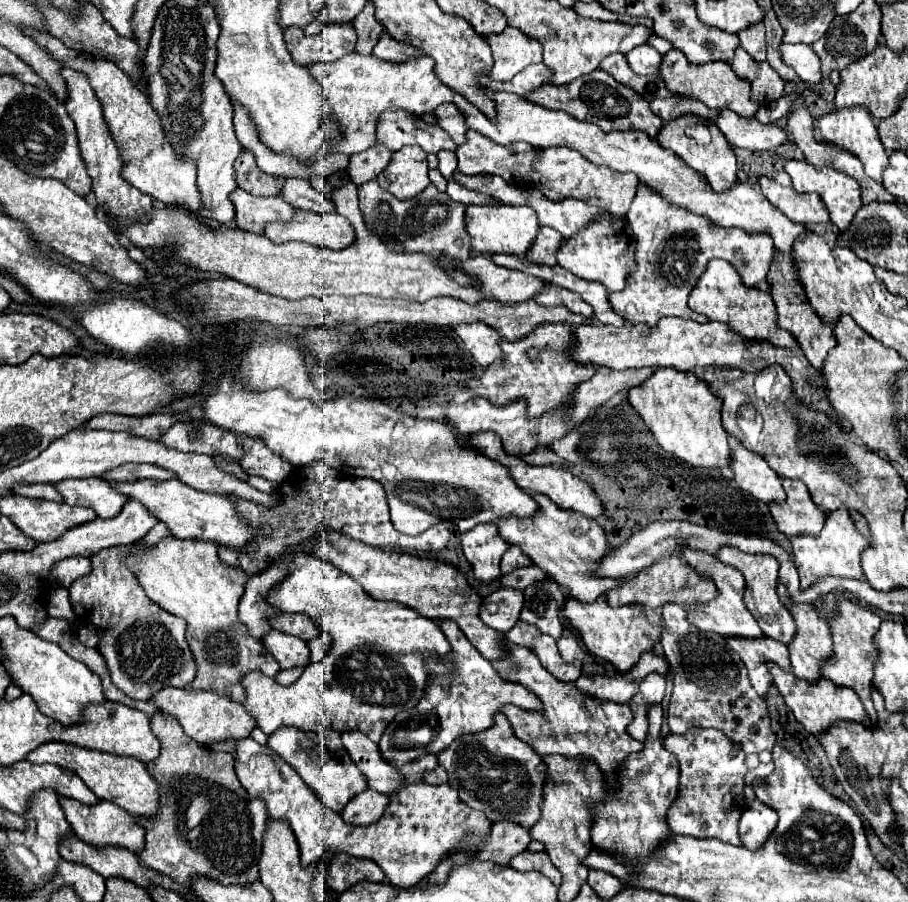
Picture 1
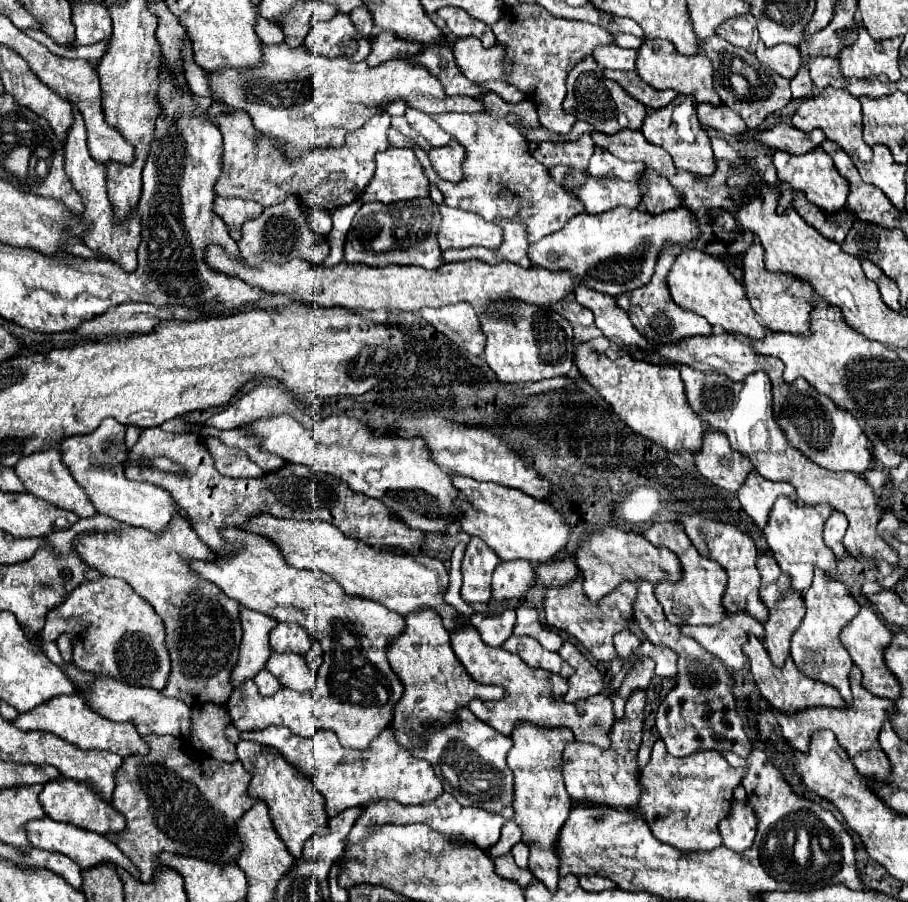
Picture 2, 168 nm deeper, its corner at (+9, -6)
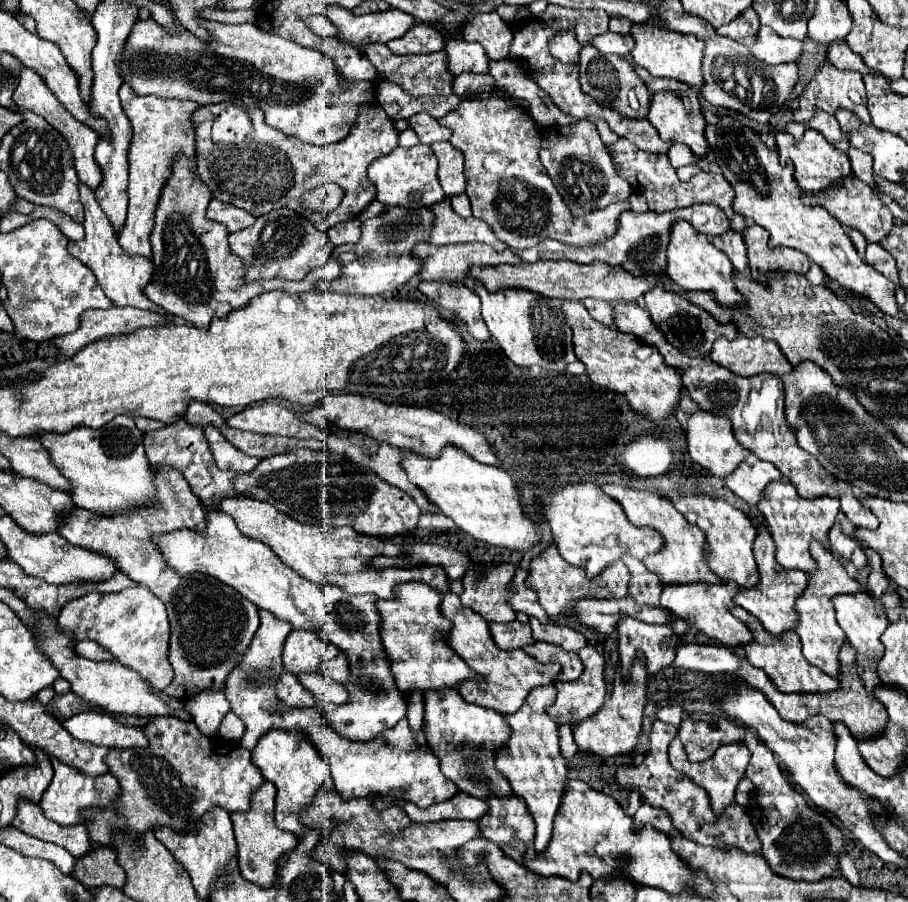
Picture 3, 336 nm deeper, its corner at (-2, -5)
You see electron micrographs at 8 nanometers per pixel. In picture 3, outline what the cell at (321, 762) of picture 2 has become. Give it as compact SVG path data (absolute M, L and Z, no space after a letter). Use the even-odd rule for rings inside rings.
M260 611L260 627L254 633L254 639L248 651L244 653L238 667L234 667L234 671L230 671L230 675L226 677L224 695L230 703L230 711L236 713L246 727L238 745L244 749L254 749L258 739L268 729L286 729L286 731L298 729L308 735L308 739L316 745L320 755L326 759L332 771L336 791L346 801L368 797L372 793L380 793L380 795L386 793L390 797L410 801L416 807L424 809L434 803L452 799L458 793L458 787L442 775L440 761L432 753L426 737L422 733L412 733L406 719L402 719L390 731L378 733L372 741L358 743L334 731L334 727L326 721L324 707L314 707L314 709L288 707L286 709L282 705L282 701L276 697L276 681L284 671L282 649L290 631L292 631L290 623L280 621L268 611Z

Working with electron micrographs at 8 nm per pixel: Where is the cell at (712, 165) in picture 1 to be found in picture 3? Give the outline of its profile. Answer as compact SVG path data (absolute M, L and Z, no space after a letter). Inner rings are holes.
M688 89L686 93L662 91L650 97L648 121L658 129L662 139L674 139L692 149L696 157L704 157L708 153L708 143L704 137L704 117L700 111L698 95ZM682 99L694 101L694 113L686 113Z

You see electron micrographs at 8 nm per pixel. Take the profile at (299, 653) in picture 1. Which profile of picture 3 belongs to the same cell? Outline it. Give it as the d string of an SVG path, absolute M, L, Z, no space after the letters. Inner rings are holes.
M314 673L314 675L298 675L300 683L314 693L314 697L318 699L318 703L336 703L336 705L344 705L348 701L348 691L346 687L342 687L340 683L324 677L322 673Z

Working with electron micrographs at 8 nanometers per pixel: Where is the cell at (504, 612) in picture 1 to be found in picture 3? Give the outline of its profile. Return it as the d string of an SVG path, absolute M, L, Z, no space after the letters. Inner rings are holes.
M518 621L506 623L506 625L504 623L494 623L494 625L490 623L490 633L492 633L494 641L498 643L498 647L502 647L506 651L522 649L522 647L534 643L530 625L528 625L528 631L526 631Z

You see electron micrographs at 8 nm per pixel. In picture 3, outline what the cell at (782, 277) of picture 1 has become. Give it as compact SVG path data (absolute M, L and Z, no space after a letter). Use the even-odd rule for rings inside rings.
M750 225L742 233L748 249L748 265L754 281L764 281L764 271L796 271L804 275L810 267L810 261L800 251L790 247L768 247L768 233L760 225Z

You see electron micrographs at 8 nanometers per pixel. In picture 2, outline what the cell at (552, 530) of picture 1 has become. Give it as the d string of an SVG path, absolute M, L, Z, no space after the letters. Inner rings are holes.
M453 474L453 486L459 490L457 506L465 512L459 520L461 530L469 536L479 536L501 560L529 560L549 562L569 542L569 522L549 504L527 496L521 490L477 482L467 476Z

